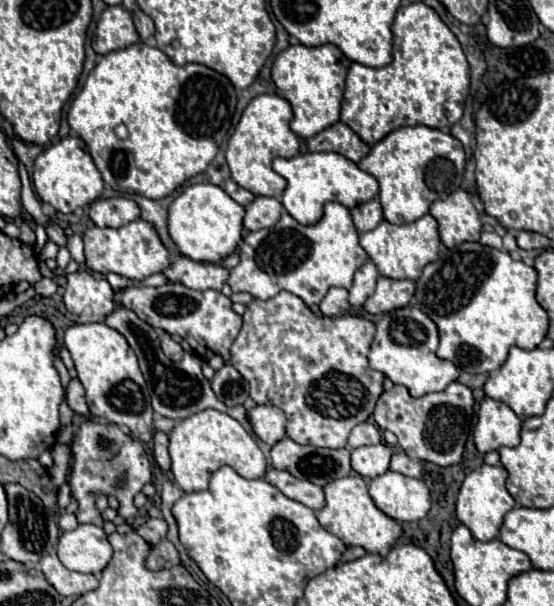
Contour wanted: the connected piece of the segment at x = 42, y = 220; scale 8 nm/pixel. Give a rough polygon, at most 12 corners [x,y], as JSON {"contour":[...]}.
{"contour":[[21,162],[21,203],[37,224],[50,218],[36,198],[28,172]]}

